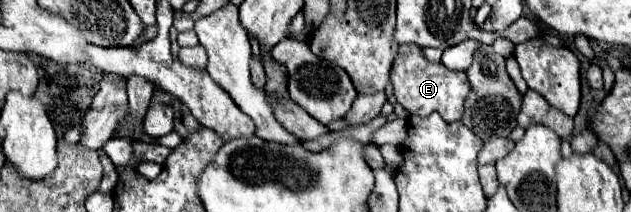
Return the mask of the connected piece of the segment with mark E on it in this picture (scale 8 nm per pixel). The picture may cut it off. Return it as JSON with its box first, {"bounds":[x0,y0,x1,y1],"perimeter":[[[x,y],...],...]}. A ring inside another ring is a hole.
{"bounds":[391,45,469,123],"perimeter":[[[401,45],[399,55],[395,57],[393,69],[391,69],[391,79],[395,87],[395,97],[397,101],[411,113],[419,117],[427,117],[433,111],[437,111],[447,123],[459,121],[463,115],[463,103],[469,93],[469,79],[465,71],[449,71],[441,63],[429,63],[421,47],[417,45]]]}

